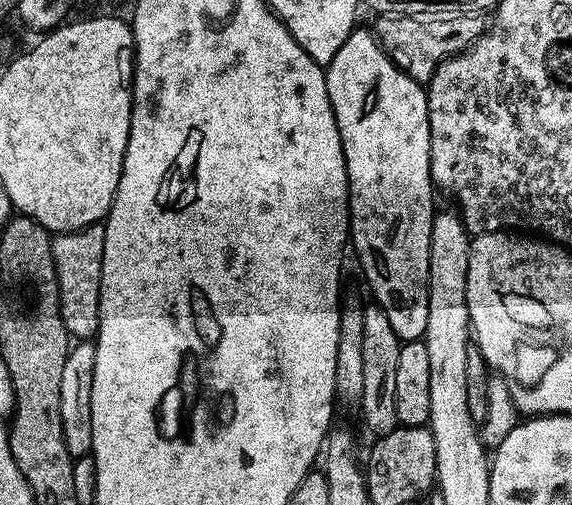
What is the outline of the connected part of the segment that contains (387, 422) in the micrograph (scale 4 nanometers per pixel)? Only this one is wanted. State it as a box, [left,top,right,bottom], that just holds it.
[360,305,403,437]

